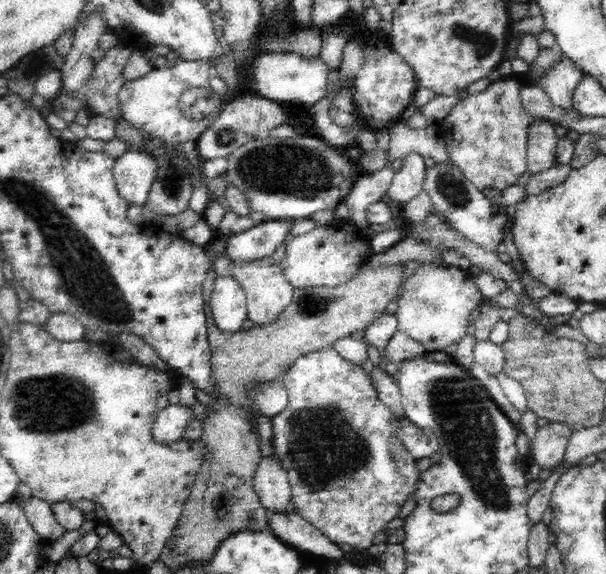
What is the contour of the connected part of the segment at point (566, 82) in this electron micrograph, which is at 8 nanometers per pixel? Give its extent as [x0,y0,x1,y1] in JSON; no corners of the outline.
[536,54,582,111]

